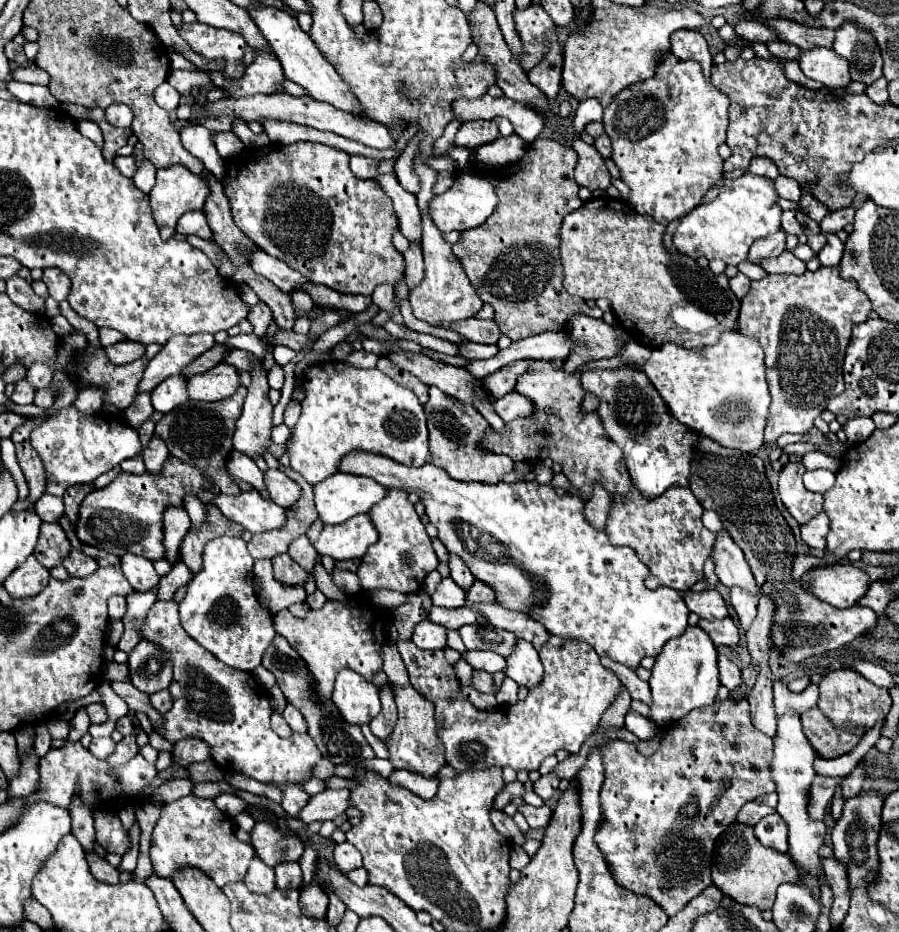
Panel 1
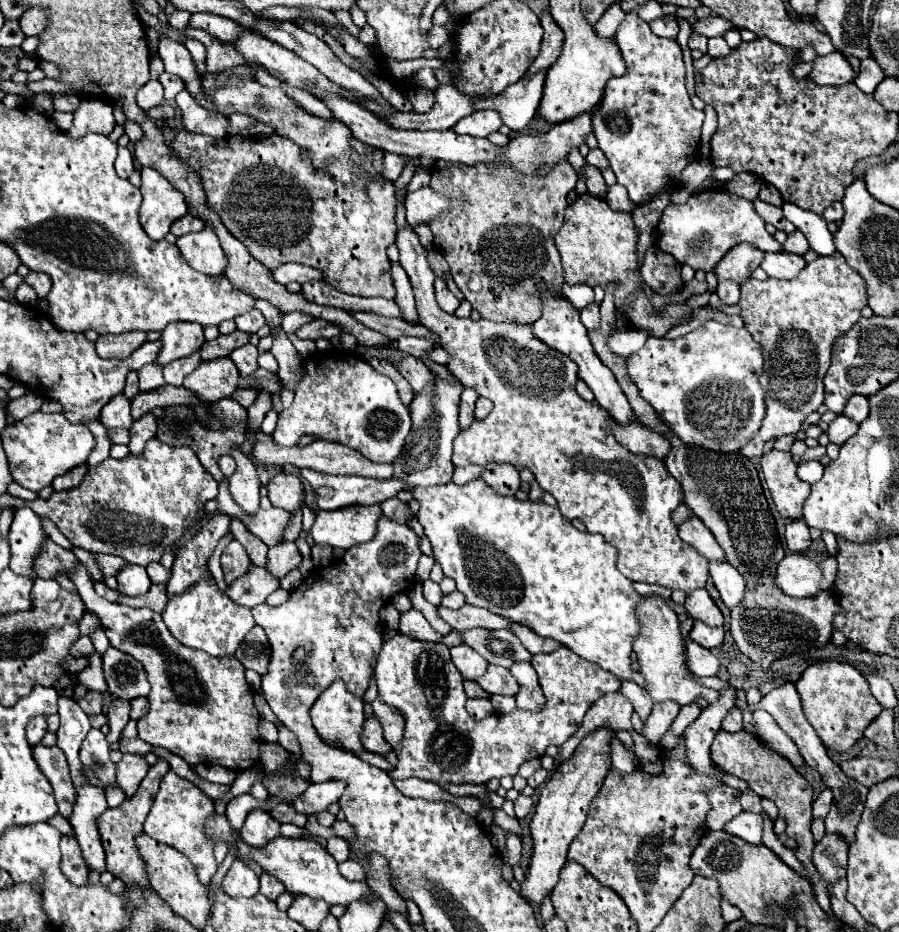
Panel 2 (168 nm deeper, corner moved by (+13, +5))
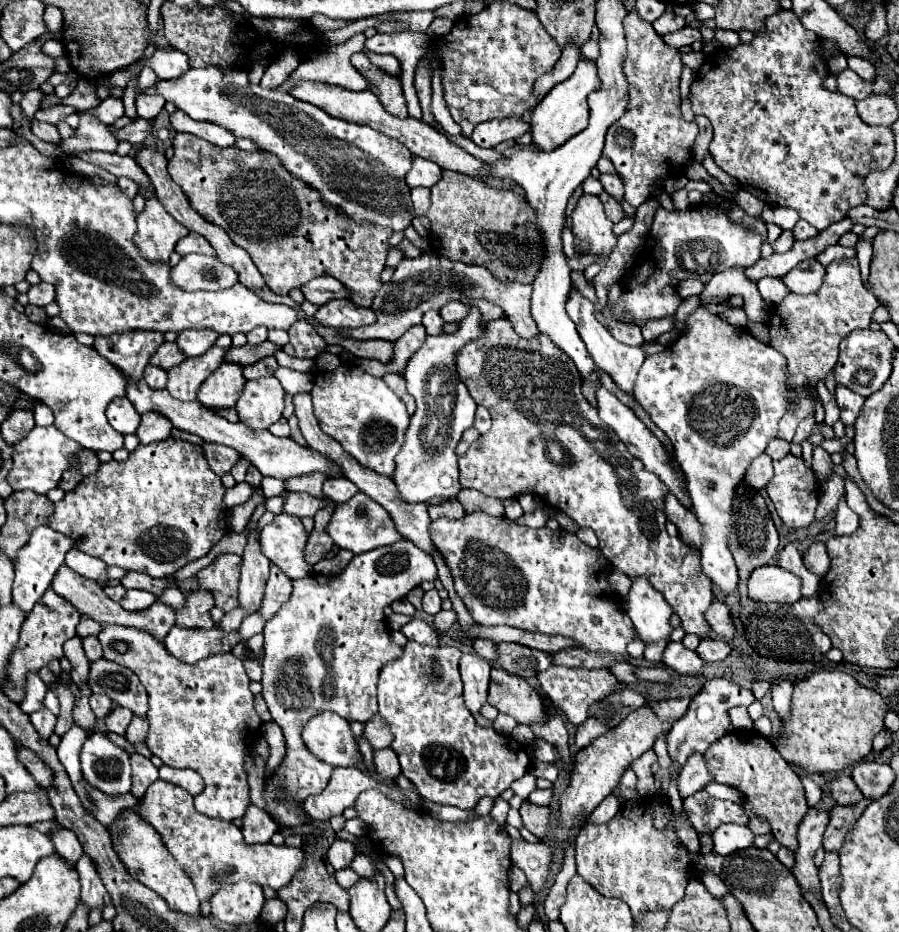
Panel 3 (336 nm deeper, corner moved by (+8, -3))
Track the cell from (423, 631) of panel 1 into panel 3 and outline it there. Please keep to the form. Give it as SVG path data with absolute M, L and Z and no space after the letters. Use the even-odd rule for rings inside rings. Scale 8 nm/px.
M413 618L411 622L407 622L401 632L407 636L407 640L415 640L419 644L429 644L429 646L441 646L439 634L433 630L433 626L429 626L425 620Z

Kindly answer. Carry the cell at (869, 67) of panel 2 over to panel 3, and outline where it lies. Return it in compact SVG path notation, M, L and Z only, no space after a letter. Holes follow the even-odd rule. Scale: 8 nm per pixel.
M847 56L847 60L849 60L849 68L851 68L853 72L857 72L863 80L875 82L875 68L873 68L873 64L871 64L869 60L853 58L853 56Z

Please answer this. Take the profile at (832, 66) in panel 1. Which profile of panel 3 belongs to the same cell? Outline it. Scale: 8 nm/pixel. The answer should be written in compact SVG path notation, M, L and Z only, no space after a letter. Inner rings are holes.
M843 70L837 76L837 90L853 100L863 100L871 94L871 84L863 82L853 70Z

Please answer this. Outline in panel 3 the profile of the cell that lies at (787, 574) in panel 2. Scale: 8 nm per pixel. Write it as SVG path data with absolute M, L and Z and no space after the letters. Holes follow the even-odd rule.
M761 566L749 576L749 596L759 602L795 604L801 600L801 582L779 566Z

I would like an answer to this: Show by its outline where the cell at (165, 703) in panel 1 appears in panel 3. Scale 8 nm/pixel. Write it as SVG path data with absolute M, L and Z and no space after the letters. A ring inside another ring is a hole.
M133 716L129 728L127 728L127 734L125 738L133 744L133 742L143 742L147 738L147 726L149 726L149 720L145 716Z

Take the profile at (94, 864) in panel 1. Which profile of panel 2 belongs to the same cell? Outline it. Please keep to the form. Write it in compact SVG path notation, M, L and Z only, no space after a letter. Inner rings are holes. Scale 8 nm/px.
M62 836L60 852L62 852L62 862L60 862L62 874L72 884L84 886L88 880L88 870L86 870L86 862L82 860L82 852L78 848L78 842L72 836Z

